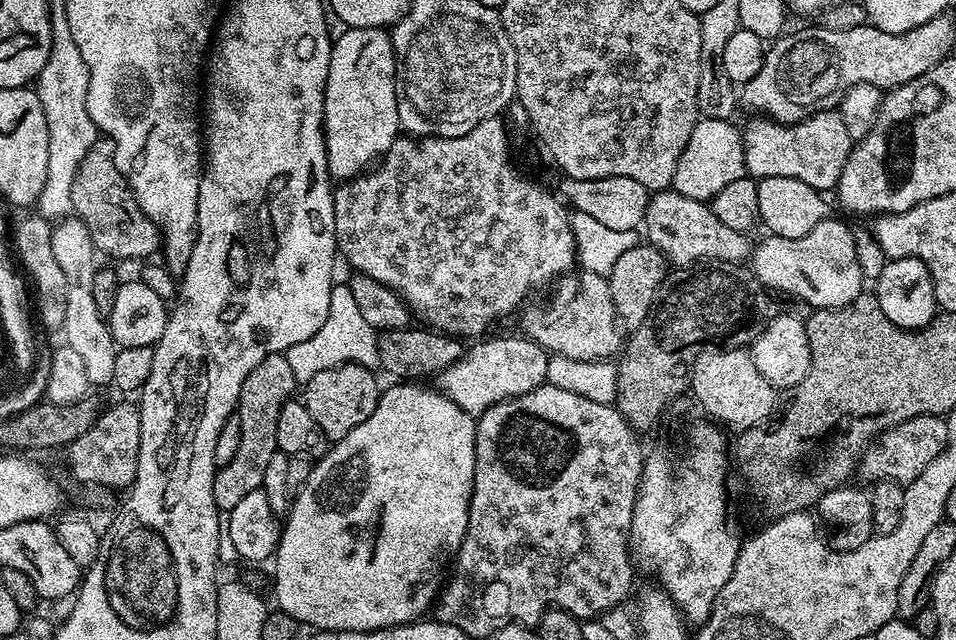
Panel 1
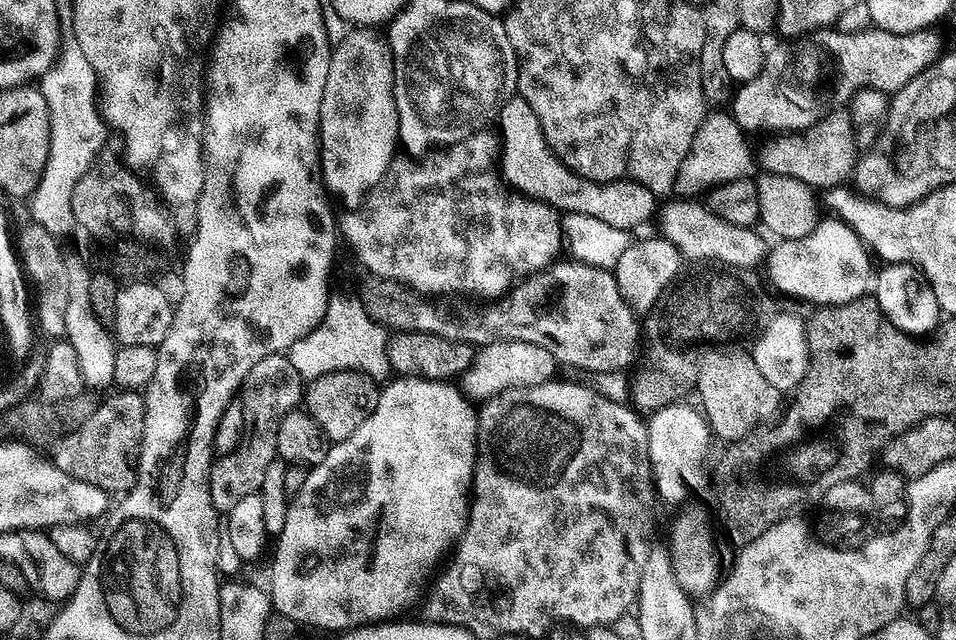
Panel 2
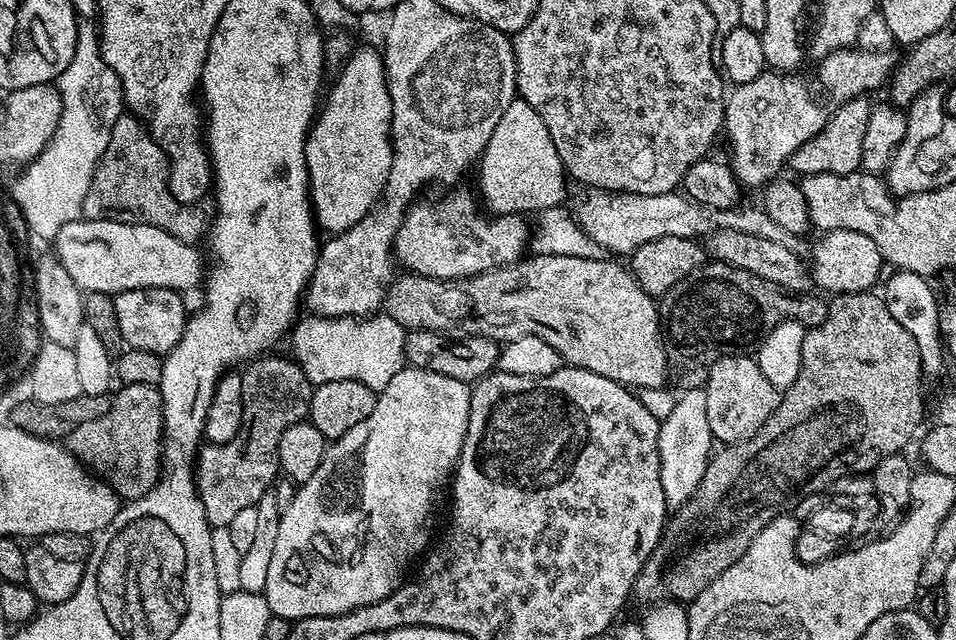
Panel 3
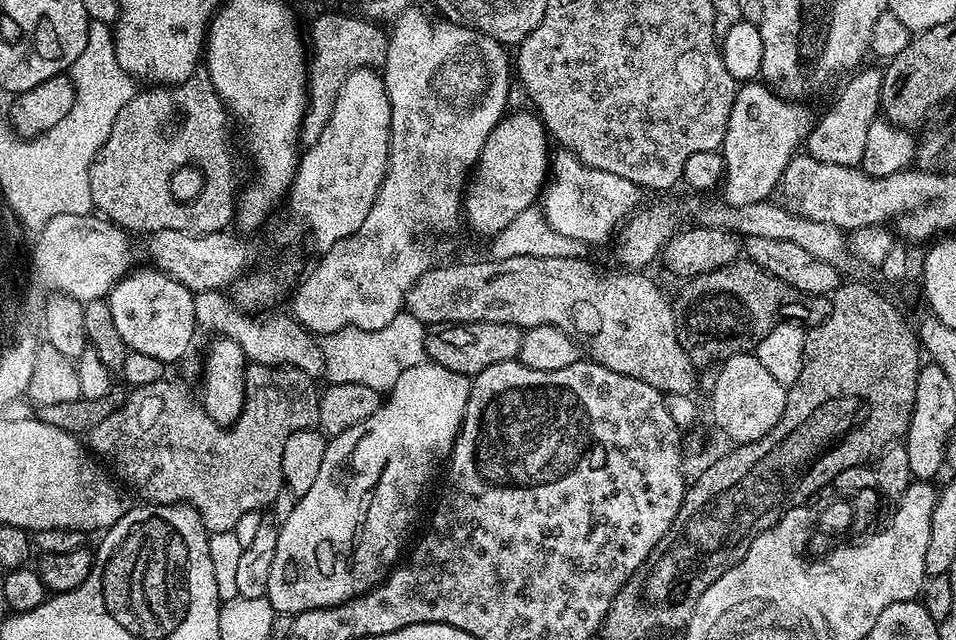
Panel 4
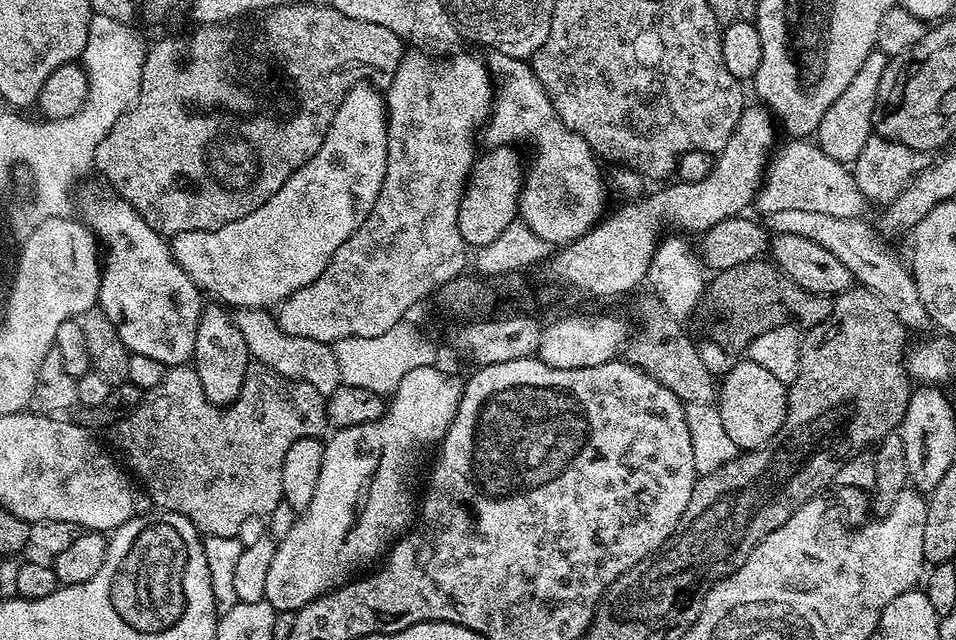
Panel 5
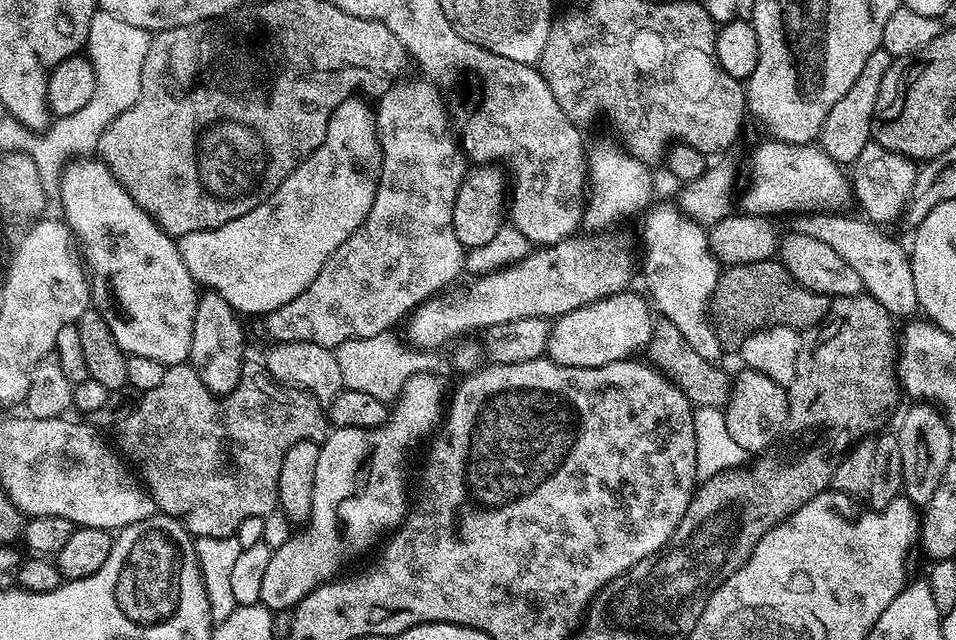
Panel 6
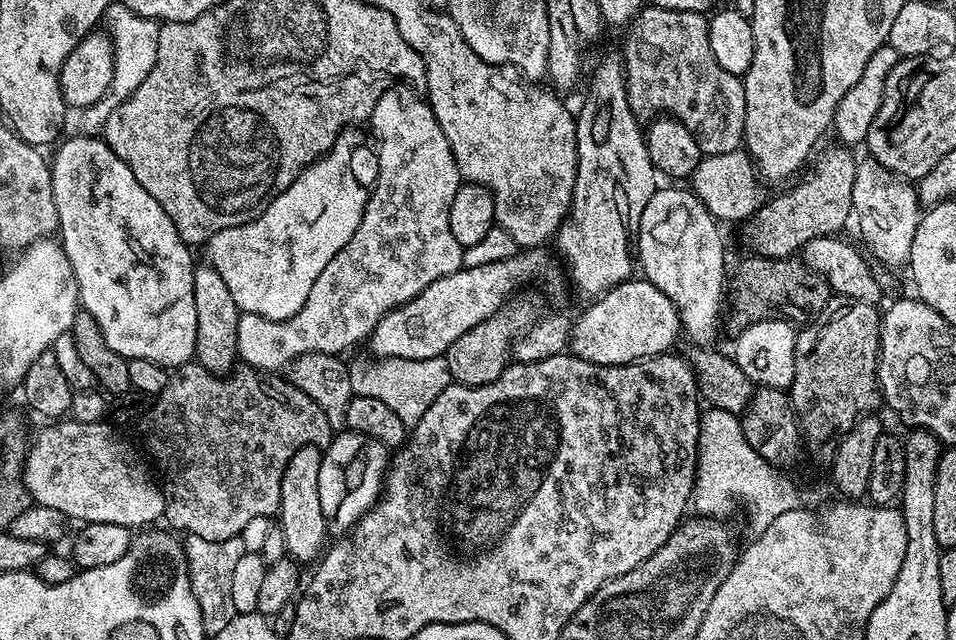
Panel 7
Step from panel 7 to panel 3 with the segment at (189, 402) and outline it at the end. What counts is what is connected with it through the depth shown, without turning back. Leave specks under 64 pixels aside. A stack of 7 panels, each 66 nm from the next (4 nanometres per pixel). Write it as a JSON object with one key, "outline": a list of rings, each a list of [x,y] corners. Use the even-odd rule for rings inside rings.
{"outline":[[[276,354],[253,359],[243,369],[244,409],[238,434],[225,444],[205,443],[199,453],[194,468],[196,489],[206,510],[206,519],[213,528],[228,526],[237,513],[246,507],[255,507],[262,496],[270,491],[280,472],[278,442],[282,442],[282,434],[286,434],[292,424],[301,423],[308,416],[313,384],[295,359],[283,360],[280,356],[272,355]],[[126,384],[119,390],[112,396],[110,410],[102,418],[78,426],[67,436],[66,447],[74,459],[111,486],[121,501],[127,502],[142,498],[160,479],[164,407],[159,387]]]}

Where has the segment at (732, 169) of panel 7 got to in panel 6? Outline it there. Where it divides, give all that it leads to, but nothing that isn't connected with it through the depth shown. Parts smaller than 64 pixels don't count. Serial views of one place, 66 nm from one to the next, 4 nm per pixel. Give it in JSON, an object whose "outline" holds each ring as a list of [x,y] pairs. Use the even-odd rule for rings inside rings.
{"outline":[[[765,139],[765,144],[760,144],[752,152],[752,177],[748,180],[748,185],[744,188],[744,193],[740,196],[740,206],[738,208],[746,216],[766,216],[773,217],[774,212],[786,212],[800,207],[802,204],[830,200],[831,205],[836,206],[839,200],[849,199],[850,180],[845,169],[836,161],[831,160],[826,155],[823,148],[815,143],[810,144],[784,144],[781,140]]]}

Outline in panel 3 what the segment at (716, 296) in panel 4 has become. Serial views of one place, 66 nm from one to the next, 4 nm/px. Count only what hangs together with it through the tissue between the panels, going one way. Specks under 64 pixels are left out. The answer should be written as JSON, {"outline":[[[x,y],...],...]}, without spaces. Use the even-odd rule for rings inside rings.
{"outline":[[[719,262],[701,264],[699,268],[686,274],[686,278],[682,278],[677,284],[671,284],[658,304],[671,375],[680,379],[681,389],[703,388],[706,383],[705,369],[724,356],[735,356],[745,350],[755,349],[766,338],[766,334],[770,334],[770,330],[774,330],[774,326],[778,326],[783,320],[797,320],[805,329],[822,326],[822,322],[826,322],[828,300],[823,295],[811,296],[805,298],[783,290],[774,282],[766,282],[766,278],[758,278],[758,274],[750,270]]]}

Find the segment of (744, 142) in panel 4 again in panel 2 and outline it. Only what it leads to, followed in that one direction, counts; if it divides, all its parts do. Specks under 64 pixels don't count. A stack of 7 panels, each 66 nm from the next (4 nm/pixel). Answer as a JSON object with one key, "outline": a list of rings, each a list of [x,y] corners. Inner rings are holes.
{"outline":[[[878,27],[868,28],[865,32],[836,32],[821,30],[799,42],[780,42],[777,48],[769,47],[764,57],[762,70],[754,78],[735,89],[730,100],[730,113],[738,126],[748,134],[753,132],[774,132],[770,134],[795,134],[814,126],[824,116],[843,109],[856,93],[863,88],[878,90],[885,94],[894,94],[910,82],[922,70],[939,59],[940,36],[932,28],[923,28],[917,32],[887,32]]]}

